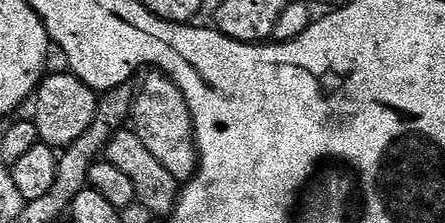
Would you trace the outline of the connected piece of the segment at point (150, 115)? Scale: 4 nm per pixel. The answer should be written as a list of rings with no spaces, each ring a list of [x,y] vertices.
[[[158,71],[143,81],[143,86],[137,89],[131,103],[130,124],[133,132],[149,147],[149,152],[173,179],[186,183],[194,177],[199,169],[199,148],[195,145],[195,128],[189,107],[185,103],[185,95],[176,87],[174,80]]]

